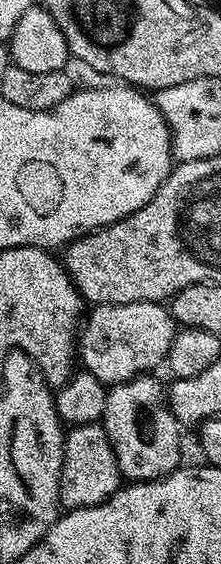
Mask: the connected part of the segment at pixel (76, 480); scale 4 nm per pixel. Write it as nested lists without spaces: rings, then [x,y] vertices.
[[[102,423],[76,424],[66,433],[59,483],[59,502],[64,509],[88,508],[103,504],[121,487],[121,477],[113,446]]]

